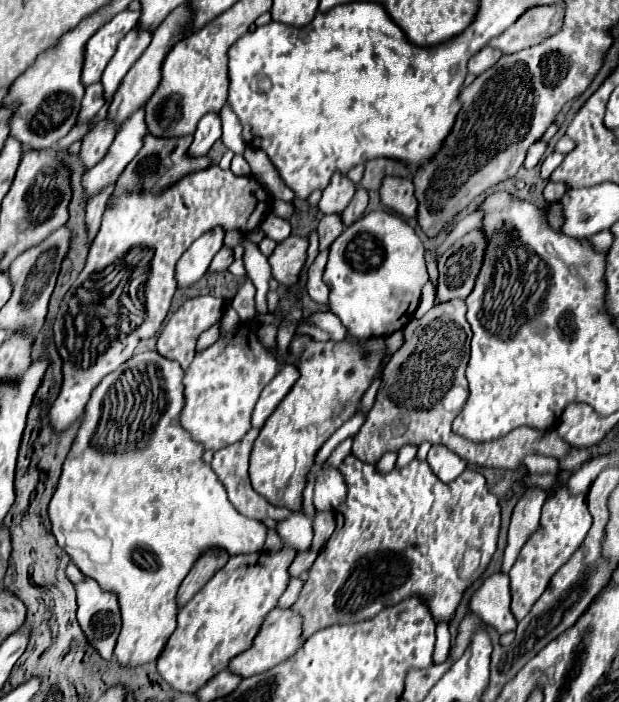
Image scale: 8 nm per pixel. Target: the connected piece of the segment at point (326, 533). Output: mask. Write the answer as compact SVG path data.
M315 511L315 517L313 517L313 547L311 551L317 555L321 551L321 547L327 543L327 539L331 537L335 529L335 517L333 513L321 513L321 511Z

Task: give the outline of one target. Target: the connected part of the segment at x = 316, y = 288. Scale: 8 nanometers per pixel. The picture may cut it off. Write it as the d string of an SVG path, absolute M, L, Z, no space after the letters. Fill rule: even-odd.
M327 251L317 255L315 263L309 269L309 281L307 281L307 293L319 305L327 305L327 295L329 295L329 287L323 281L325 263L327 263Z

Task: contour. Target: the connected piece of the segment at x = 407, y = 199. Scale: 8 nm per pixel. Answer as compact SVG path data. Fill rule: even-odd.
M387 177L381 185L381 203L389 209L393 209L395 213L403 215L403 217L415 217L417 215L417 199L413 195L413 183L407 177Z

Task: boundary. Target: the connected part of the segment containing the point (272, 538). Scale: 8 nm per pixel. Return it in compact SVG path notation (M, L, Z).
M271 529L269 533L267 533L267 541L265 541L265 551L269 551L269 553L277 553L281 547L285 547L283 545L283 541L281 541L281 537Z

